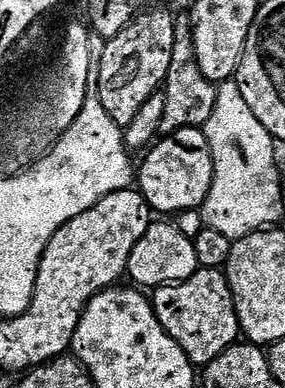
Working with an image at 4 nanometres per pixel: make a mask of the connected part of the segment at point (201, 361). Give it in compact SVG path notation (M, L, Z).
M204 267L193 273L184 283L169 283L165 287L154 288L153 306L163 328L181 345L181 349L196 365L206 365L221 354L225 349L234 347L240 338L239 318L235 312L235 298L227 284L227 276L222 270Z

